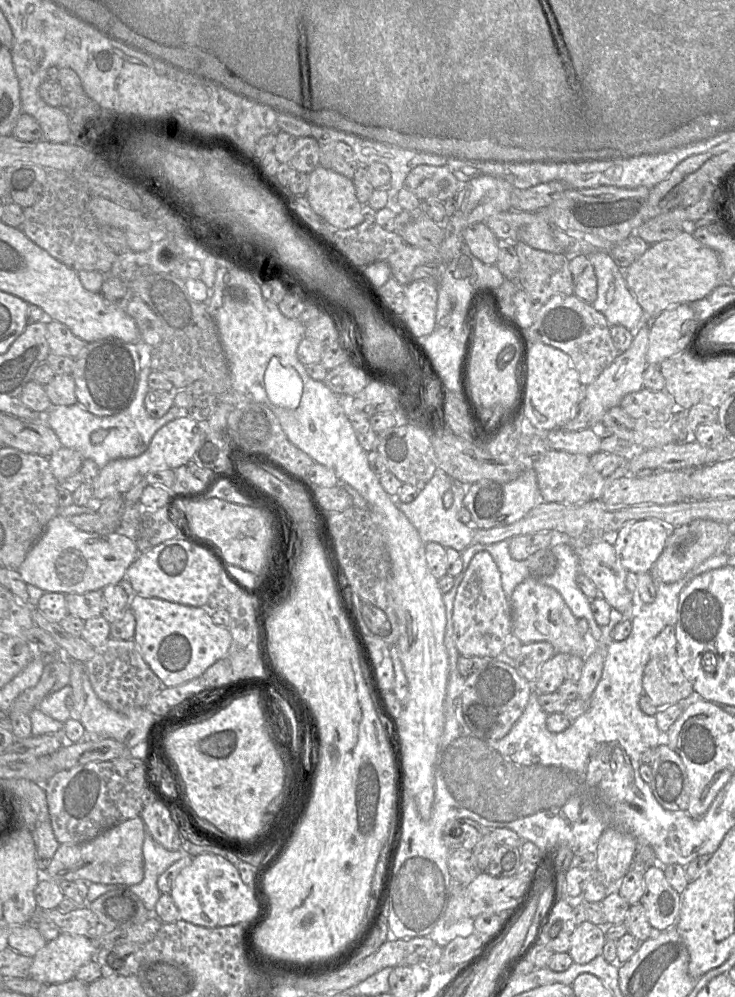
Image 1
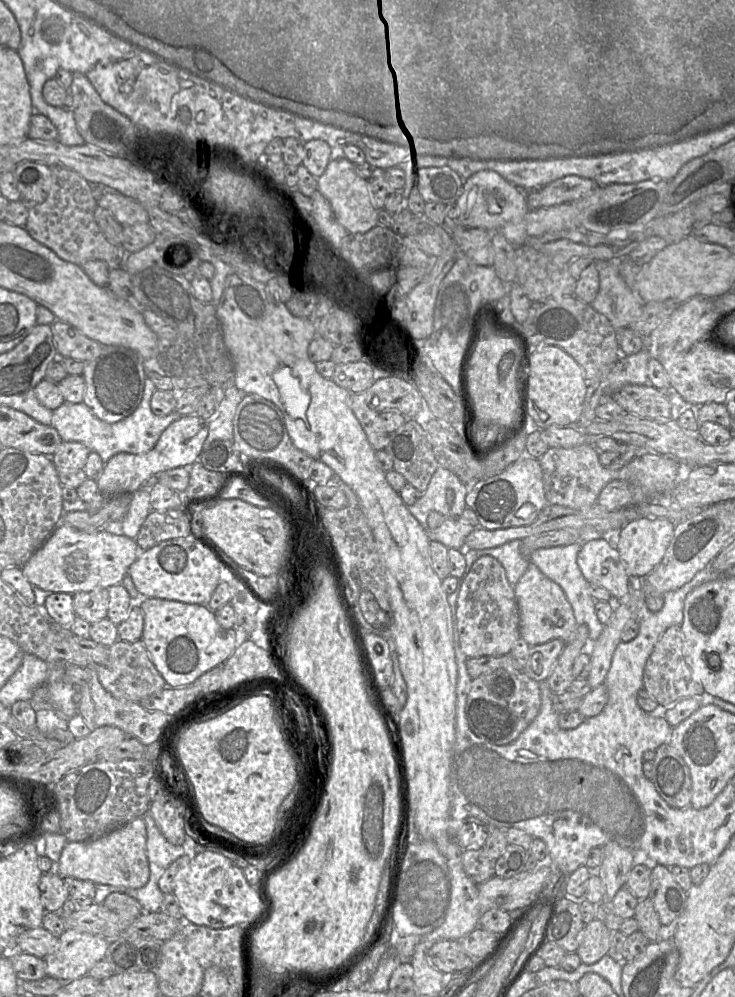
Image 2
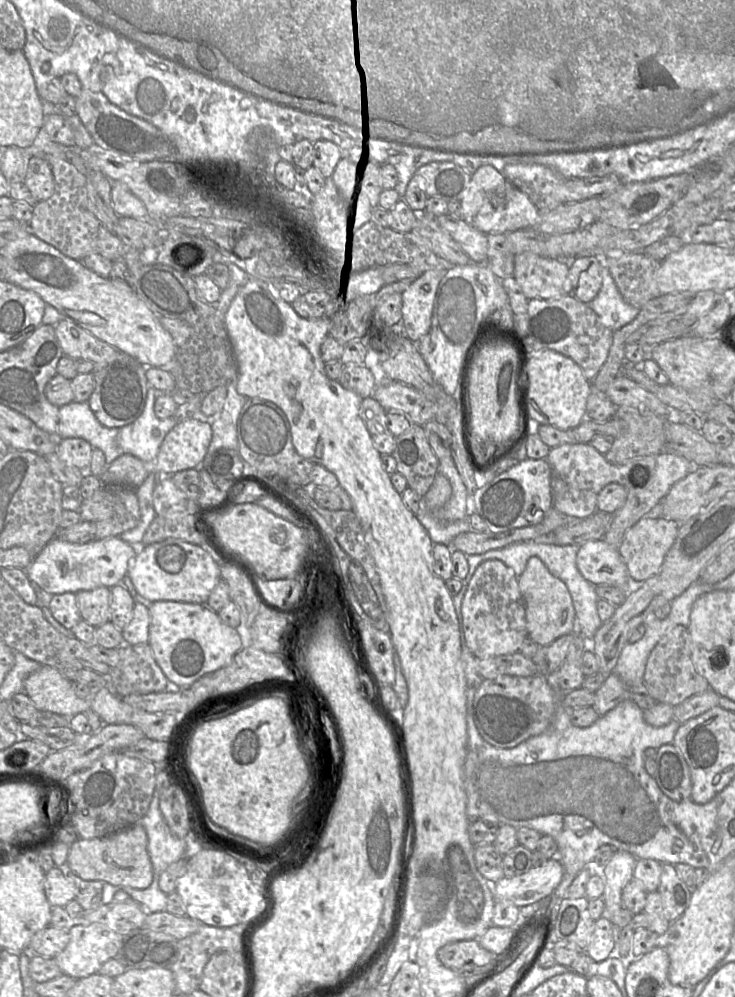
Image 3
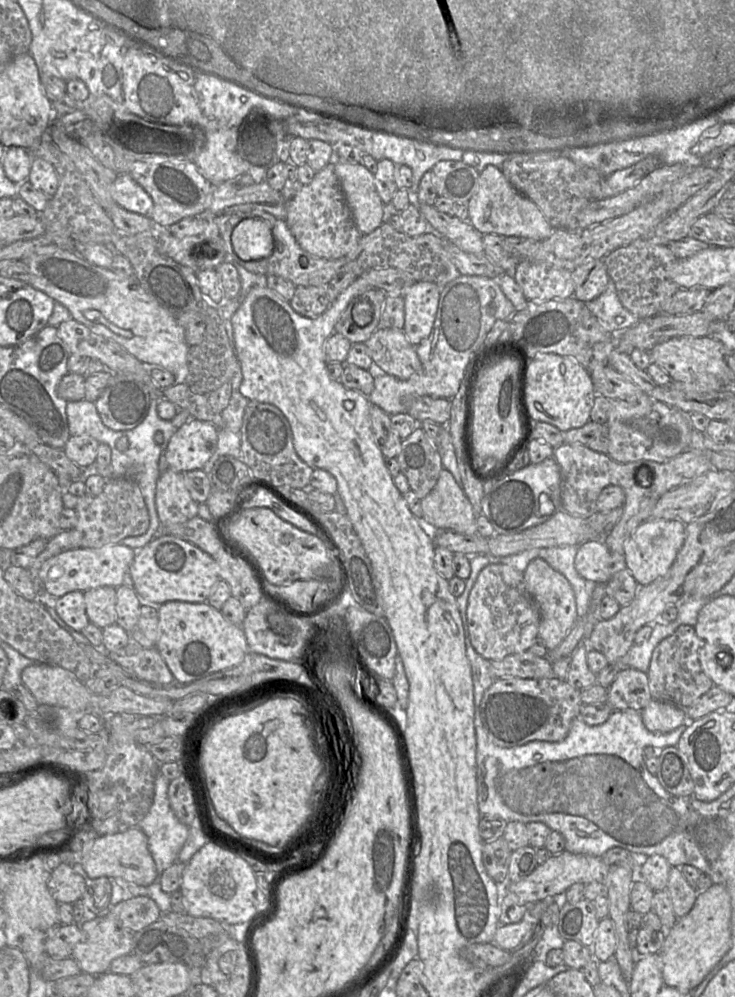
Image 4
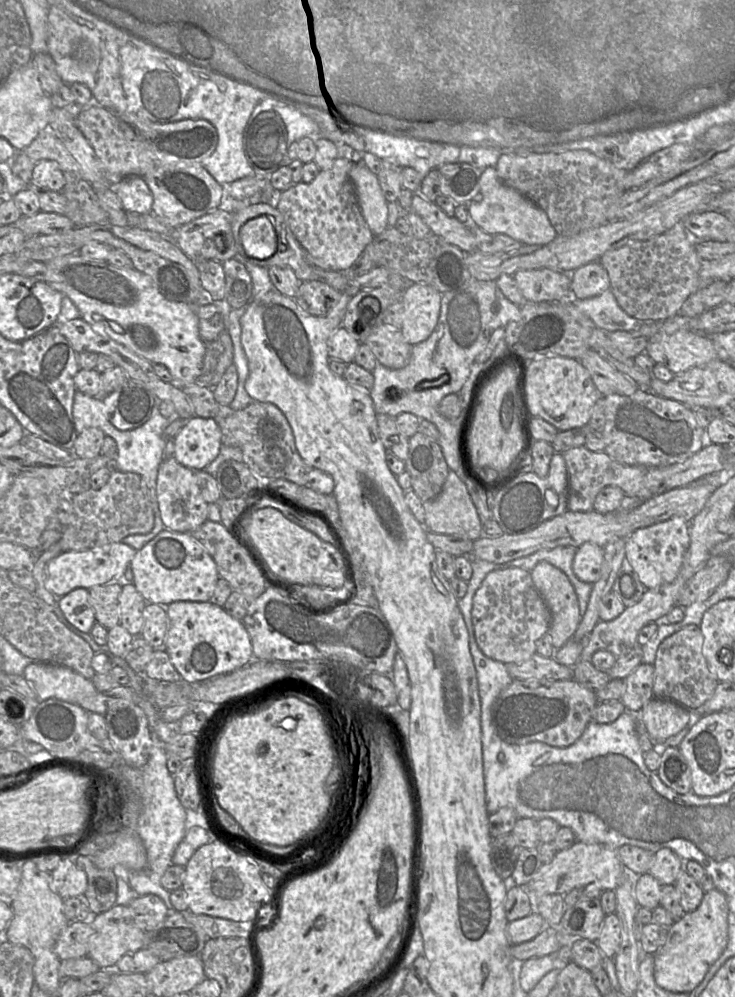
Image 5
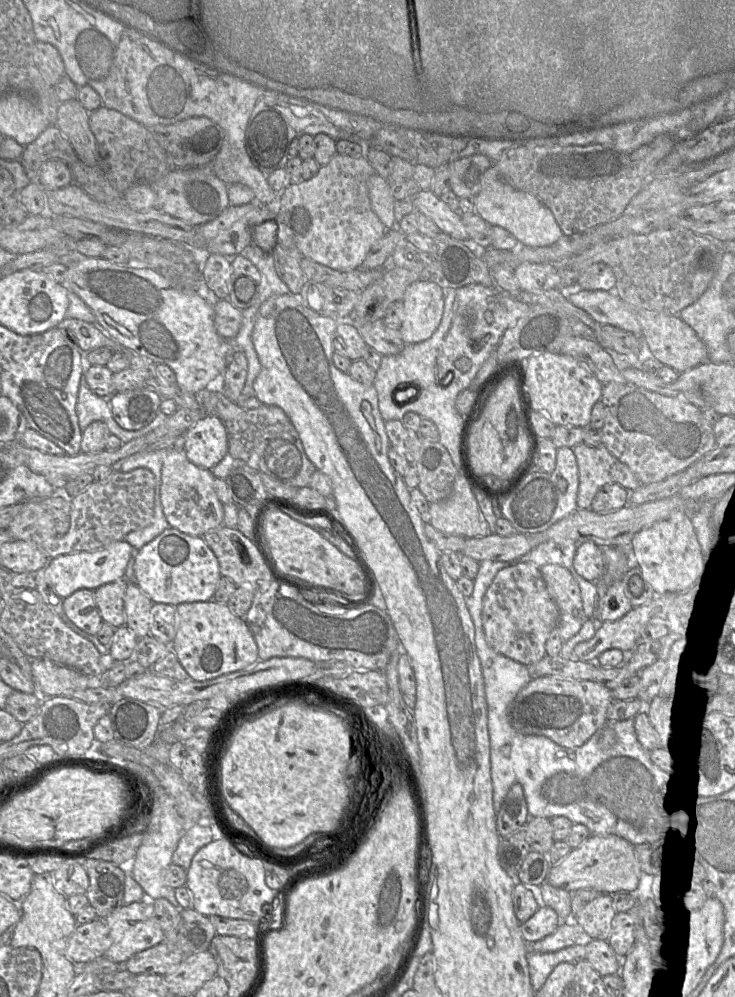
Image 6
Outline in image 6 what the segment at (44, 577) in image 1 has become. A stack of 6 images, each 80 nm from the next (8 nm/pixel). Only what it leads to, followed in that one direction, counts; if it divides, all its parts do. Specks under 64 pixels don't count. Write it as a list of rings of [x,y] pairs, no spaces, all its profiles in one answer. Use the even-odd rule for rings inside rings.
[[[122,539],[95,551],[60,555],[49,559],[46,564],[47,581],[63,599],[82,588],[95,590],[104,584],[124,578],[126,566],[134,552],[132,545]]]

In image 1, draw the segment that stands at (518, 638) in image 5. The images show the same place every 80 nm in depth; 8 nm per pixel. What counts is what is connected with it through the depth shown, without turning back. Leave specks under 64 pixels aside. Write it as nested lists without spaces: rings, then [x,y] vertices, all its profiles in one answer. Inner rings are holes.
[[[478,552],[469,563],[454,600],[452,620],[454,643],[461,656],[504,658],[505,641],[512,629],[511,604],[488,552]]]

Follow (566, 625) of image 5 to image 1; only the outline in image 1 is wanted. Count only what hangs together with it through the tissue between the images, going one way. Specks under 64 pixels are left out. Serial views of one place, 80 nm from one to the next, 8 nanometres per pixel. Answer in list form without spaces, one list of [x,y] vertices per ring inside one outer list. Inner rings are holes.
[[[529,576],[516,586],[511,597],[511,633],[523,644],[548,642],[556,653],[586,658],[590,646],[577,628],[577,618],[565,603],[561,594],[553,587],[541,584],[536,577]]]

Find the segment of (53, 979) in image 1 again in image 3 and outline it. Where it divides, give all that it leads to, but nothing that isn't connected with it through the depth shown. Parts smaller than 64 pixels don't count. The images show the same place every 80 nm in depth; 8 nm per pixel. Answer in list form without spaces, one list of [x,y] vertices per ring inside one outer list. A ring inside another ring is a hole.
[[[74,923],[69,929],[70,940],[65,949],[54,960],[64,975],[81,979],[99,972],[101,966],[115,958],[122,946],[122,936],[101,923],[83,925]]]

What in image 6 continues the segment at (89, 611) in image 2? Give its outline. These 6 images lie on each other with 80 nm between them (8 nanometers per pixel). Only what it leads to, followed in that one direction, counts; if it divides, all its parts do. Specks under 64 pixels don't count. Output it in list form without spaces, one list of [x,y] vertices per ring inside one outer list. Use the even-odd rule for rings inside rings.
[[[125,578],[104,584],[94,591],[94,598],[104,622],[114,627],[124,626],[126,615],[124,595],[128,585]]]

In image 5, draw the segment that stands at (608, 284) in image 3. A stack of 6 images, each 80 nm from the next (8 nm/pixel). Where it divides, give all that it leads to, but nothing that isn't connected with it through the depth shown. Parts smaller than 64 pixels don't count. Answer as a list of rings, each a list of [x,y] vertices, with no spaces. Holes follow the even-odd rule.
[[[611,289],[583,300],[575,300],[575,306],[605,332],[632,331],[640,327],[641,321],[629,316],[617,303]]]

